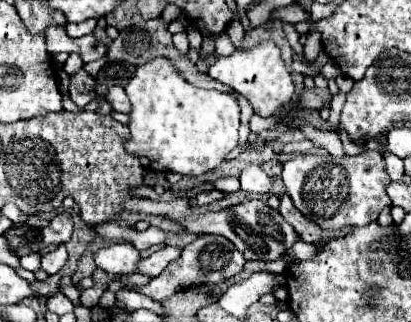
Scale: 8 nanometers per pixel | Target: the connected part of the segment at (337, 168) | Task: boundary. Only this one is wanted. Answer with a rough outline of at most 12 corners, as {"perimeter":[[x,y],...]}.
{"perimeter":[[380,151],[298,155],[282,179],[322,229],[368,225],[390,205]]}

